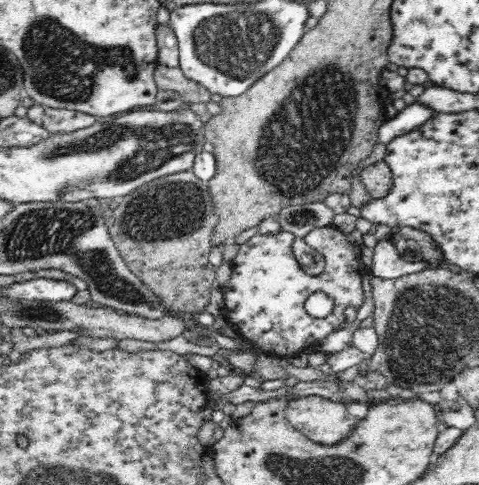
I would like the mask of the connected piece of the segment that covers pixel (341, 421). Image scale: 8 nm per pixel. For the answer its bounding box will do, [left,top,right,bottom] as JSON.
[285,396,359,446]

